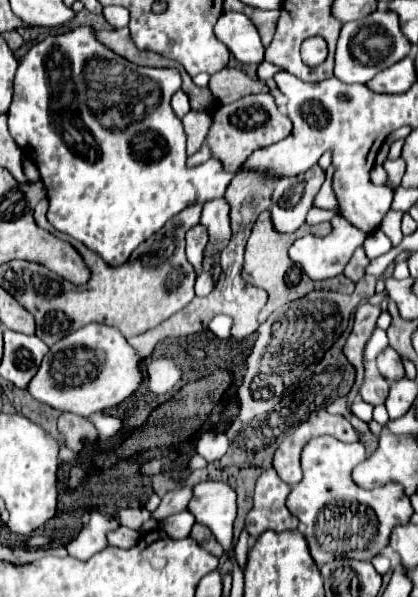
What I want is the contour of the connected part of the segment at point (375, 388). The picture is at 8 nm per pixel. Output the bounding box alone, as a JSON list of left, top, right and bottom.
[361,378,389,406]

